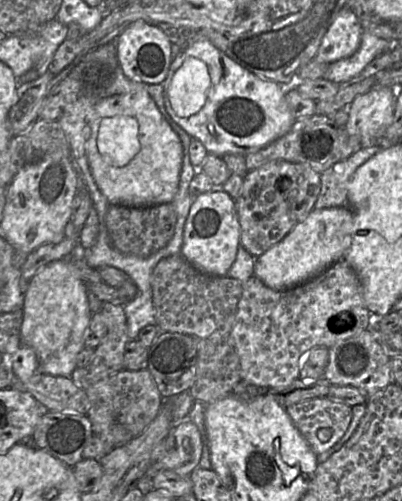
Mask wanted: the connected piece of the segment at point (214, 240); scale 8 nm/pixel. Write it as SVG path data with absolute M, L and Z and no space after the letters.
M214 186L209 192L198 195L191 205L183 232L181 254L200 272L211 276L226 276L235 261L240 244L240 223L236 210L236 201L222 187Z

